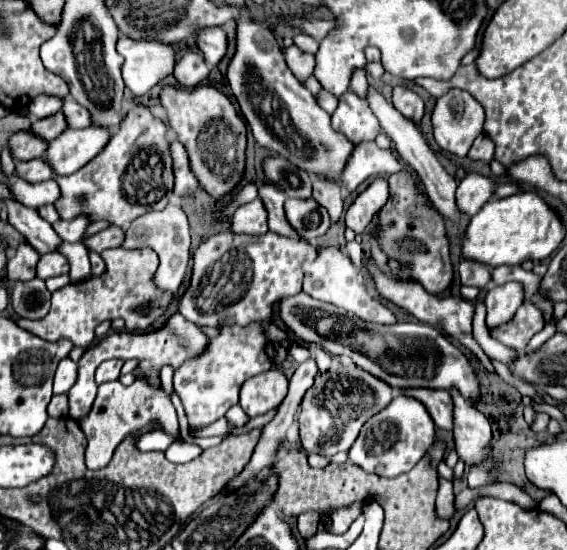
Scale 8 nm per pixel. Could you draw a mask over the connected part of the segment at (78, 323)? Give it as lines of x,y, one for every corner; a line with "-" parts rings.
109,248
101,252
101,258
107,264
107,270
101,276
95,276
87,282
67,284
53,292
51,310
41,320
19,318
17,324
43,340
55,342
59,338
69,338
75,346
87,348
95,340
95,328
103,320
123,318
129,332
147,330
159,316
165,314
171,294
161,292
153,286
153,272
157,270
159,258
151,248
141,250
123,250

